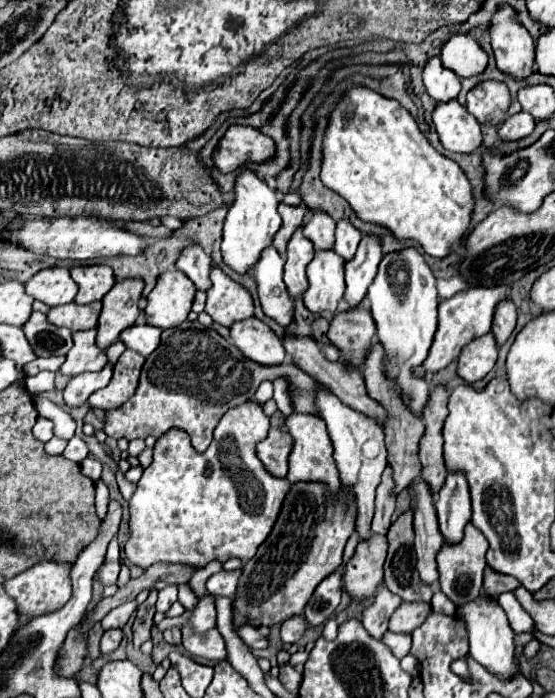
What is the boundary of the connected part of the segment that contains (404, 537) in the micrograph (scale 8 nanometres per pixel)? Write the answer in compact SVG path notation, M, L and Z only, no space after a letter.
M412 511L400 515L390 525L386 537L388 537L388 555L384 567L386 587L392 593L400 595L404 601L430 601L432 587L424 585L416 571Z

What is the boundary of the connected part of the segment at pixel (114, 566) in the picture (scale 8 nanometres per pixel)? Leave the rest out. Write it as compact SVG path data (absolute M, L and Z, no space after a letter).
M112 561L100 569L100 579L104 581L104 585L114 585L118 579L118 573L120 573L120 563Z

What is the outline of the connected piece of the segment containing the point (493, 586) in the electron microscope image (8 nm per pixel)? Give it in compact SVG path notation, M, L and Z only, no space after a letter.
M486 567L484 571L484 591L490 597L500 595L502 591L514 591L520 583L510 577L510 575L498 575L498 571L494 571L492 567Z

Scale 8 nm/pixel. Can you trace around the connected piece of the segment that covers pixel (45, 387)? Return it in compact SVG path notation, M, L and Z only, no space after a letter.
M42 371L42 373L34 375L34 377L26 377L26 387L34 395L54 391L54 373L52 371Z

